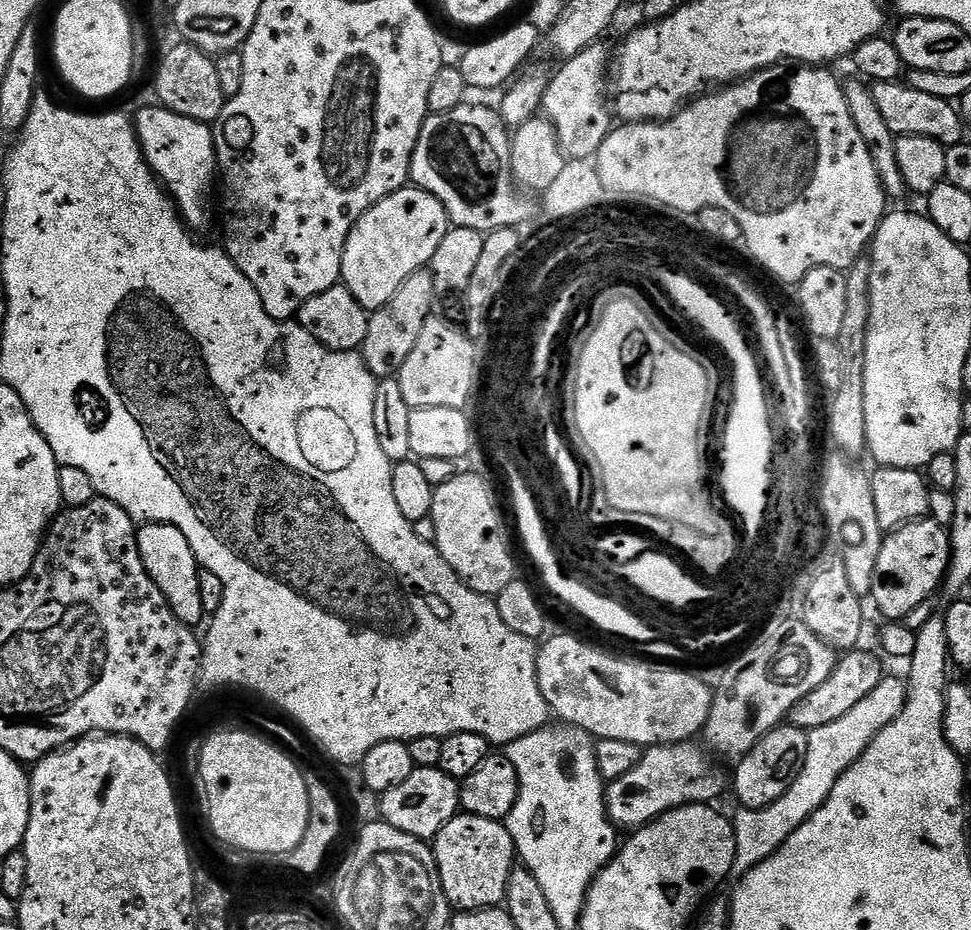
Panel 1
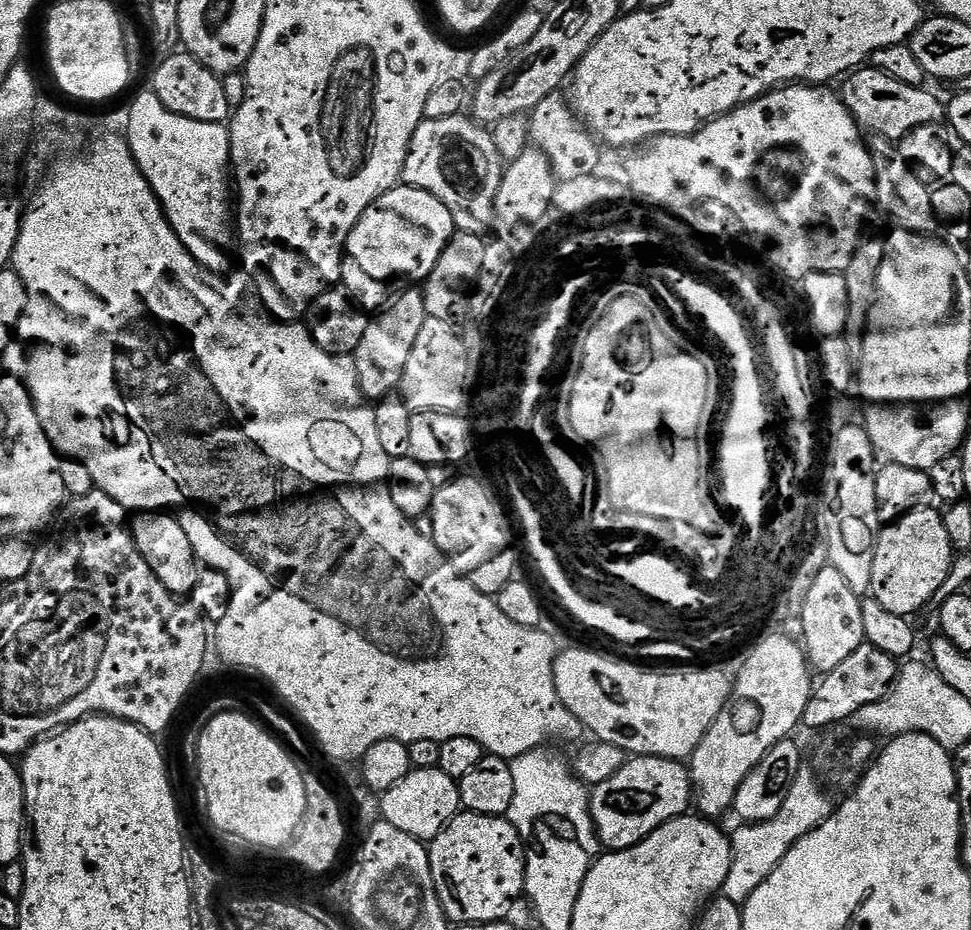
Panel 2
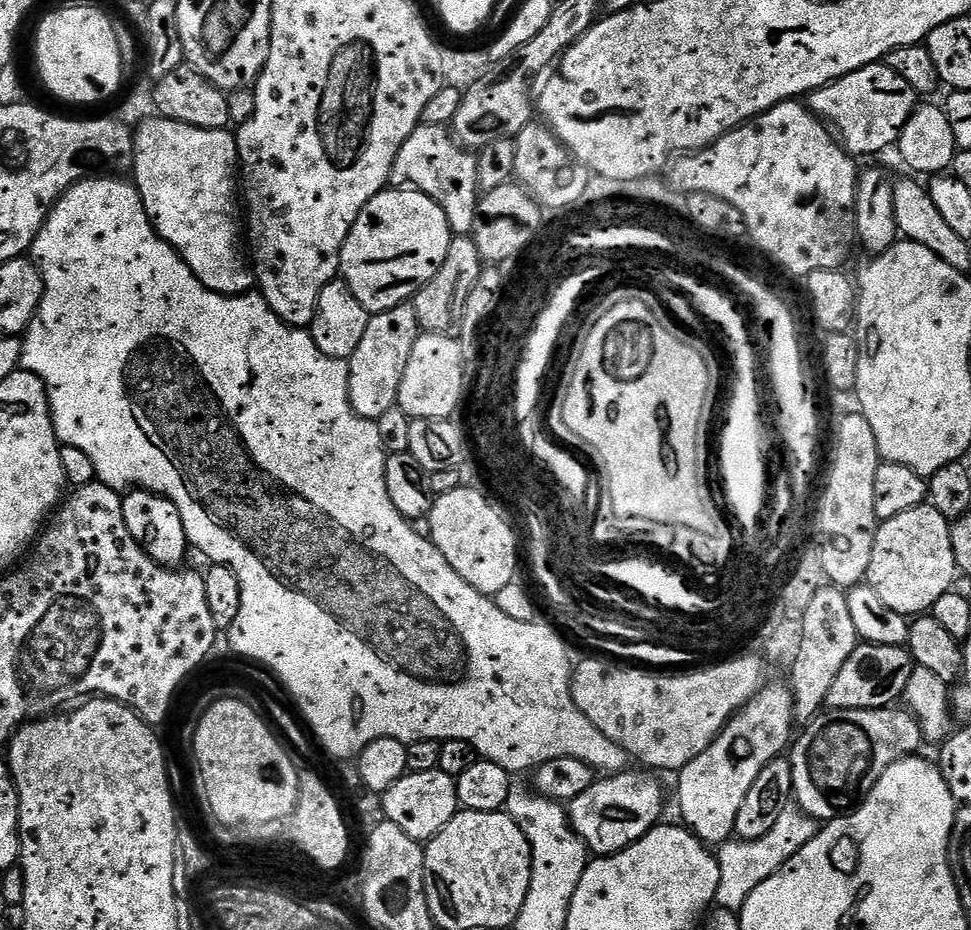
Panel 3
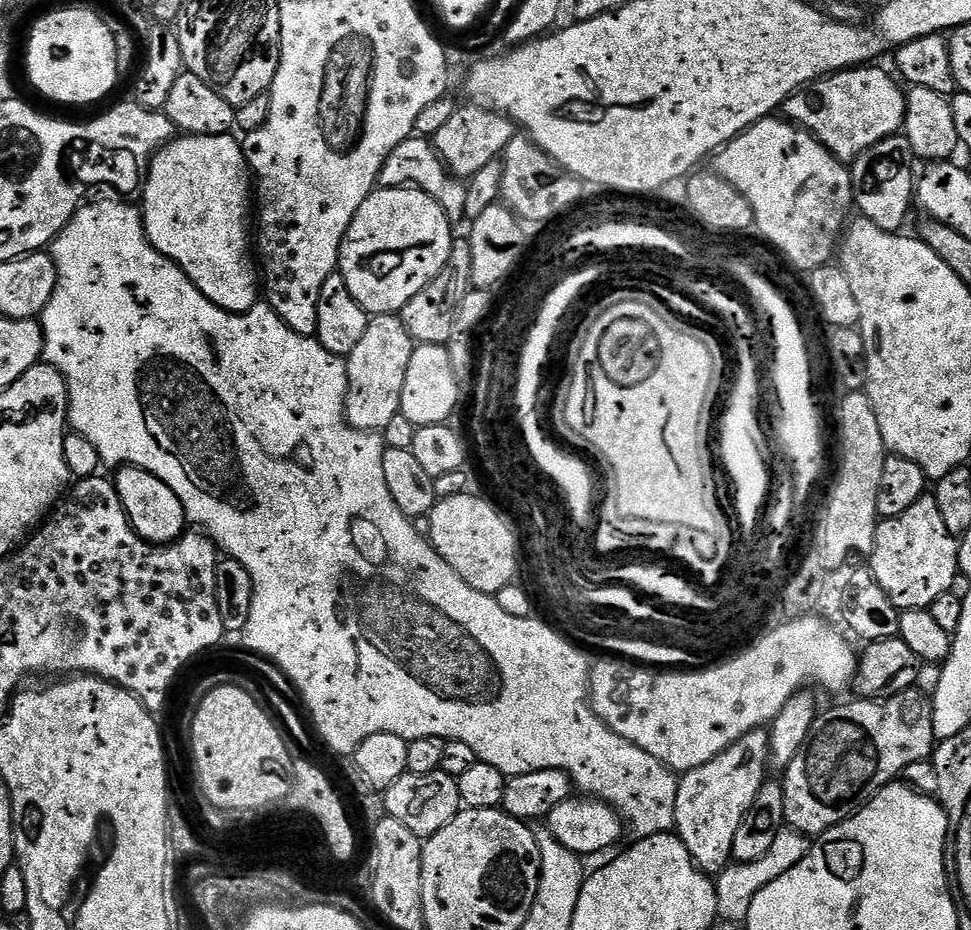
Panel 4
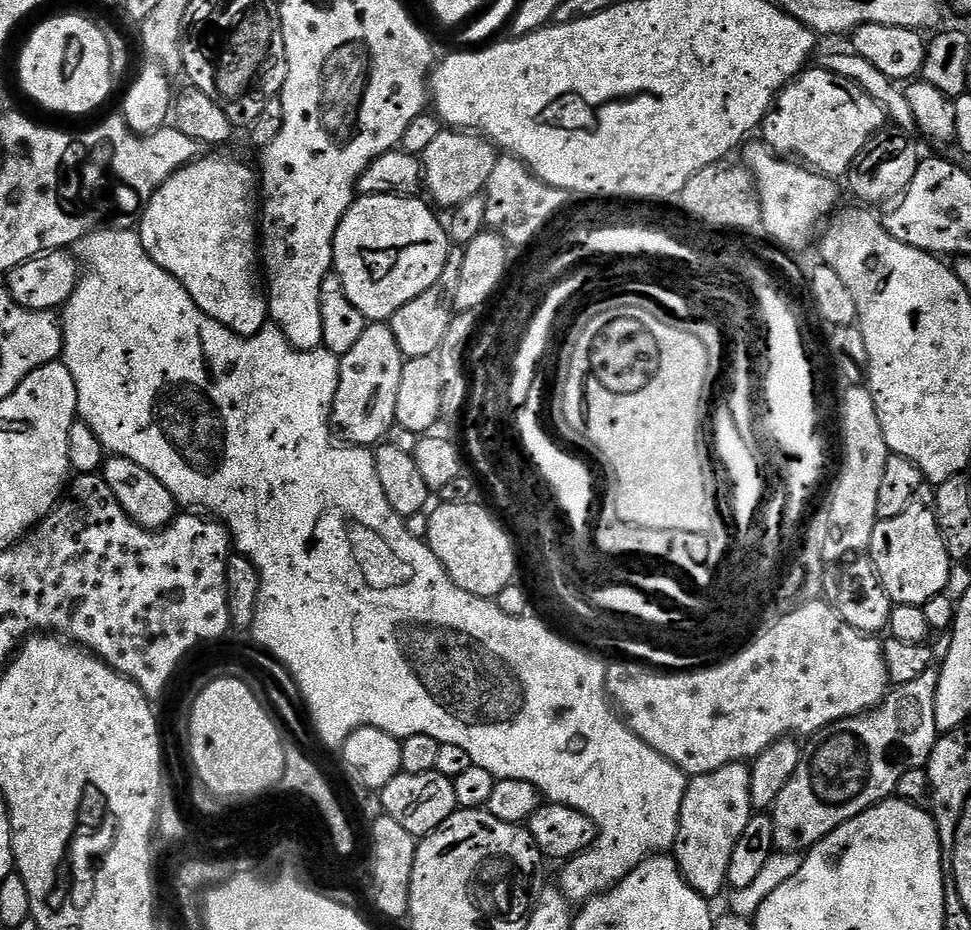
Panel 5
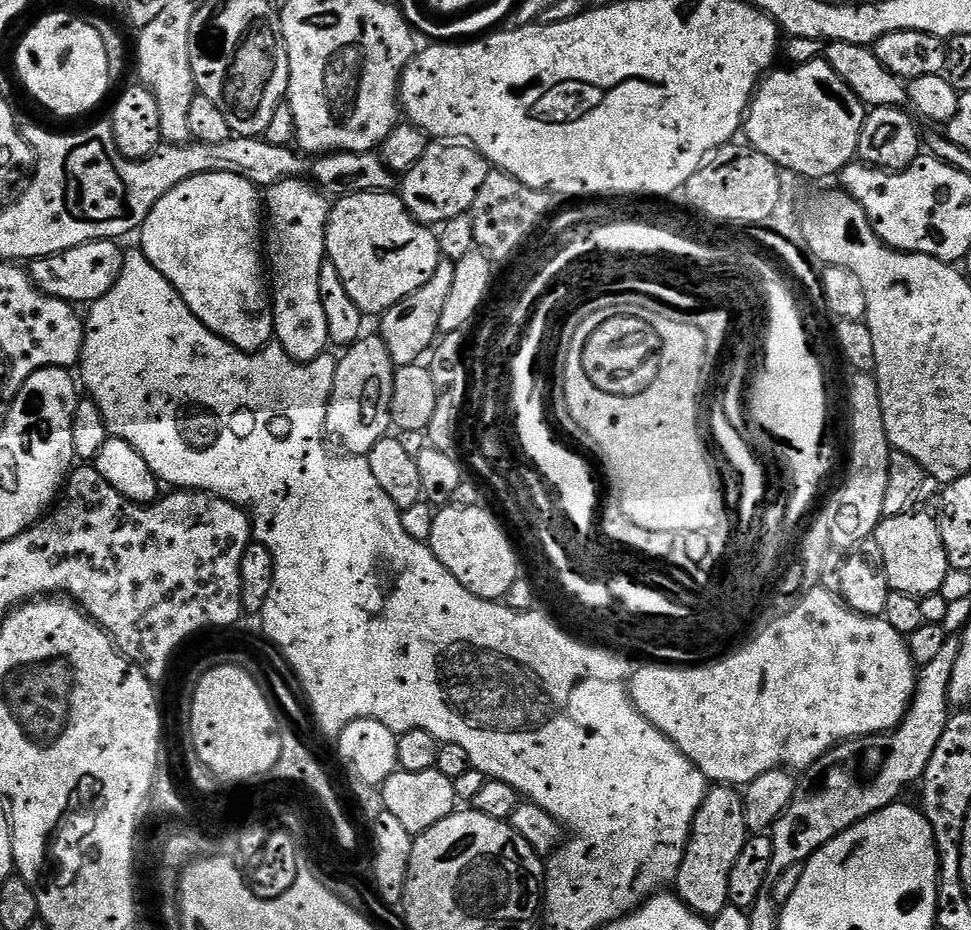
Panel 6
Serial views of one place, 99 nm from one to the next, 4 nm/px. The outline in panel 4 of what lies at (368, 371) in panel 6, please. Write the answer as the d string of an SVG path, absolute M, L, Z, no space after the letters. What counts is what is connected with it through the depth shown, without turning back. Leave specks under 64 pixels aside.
M399 315L372 316L366 326L366 334L362 334L358 346L346 358L348 365L348 393L344 403L344 415L348 417L353 428L363 432L380 432L389 425L395 415L400 414L400 395L402 382L406 382L406 366L410 366L410 354L414 341L410 330L400 321Z

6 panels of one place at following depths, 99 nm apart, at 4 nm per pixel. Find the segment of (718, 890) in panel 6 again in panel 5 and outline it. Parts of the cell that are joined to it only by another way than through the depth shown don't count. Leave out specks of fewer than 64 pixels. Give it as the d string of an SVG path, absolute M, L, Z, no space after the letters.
M747 763L727 764L710 774L693 776L680 811L680 825L674 845L674 859L680 872L706 898L713 898L728 884L730 857L734 846L746 830L746 822L754 815L750 798L751 767Z

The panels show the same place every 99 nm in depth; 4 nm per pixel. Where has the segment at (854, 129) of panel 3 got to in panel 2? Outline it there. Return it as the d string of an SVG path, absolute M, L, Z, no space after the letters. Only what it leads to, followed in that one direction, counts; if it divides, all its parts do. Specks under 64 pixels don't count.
M861 66L851 76L852 80L843 81L842 99L865 133L899 142L903 136L910 134L910 130L918 130L918 126L940 124L945 119L945 101L928 92L927 87L906 86L906 82L898 82L898 78L890 78L890 74L882 74L882 70L871 66Z

